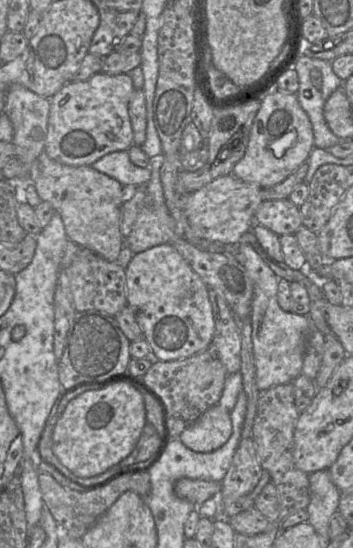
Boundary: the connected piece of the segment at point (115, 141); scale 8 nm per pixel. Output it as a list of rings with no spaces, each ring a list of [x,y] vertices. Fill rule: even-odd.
[[[98,72],[84,81],[71,81],[50,100],[45,152],[53,160],[71,166],[92,165],[102,156],[128,150],[134,144],[128,112],[134,91],[126,73],[109,75]]]

